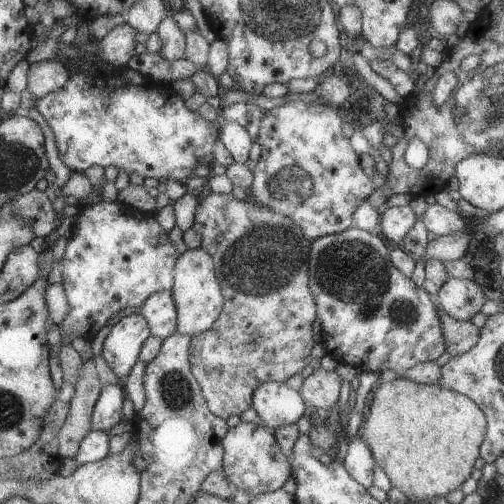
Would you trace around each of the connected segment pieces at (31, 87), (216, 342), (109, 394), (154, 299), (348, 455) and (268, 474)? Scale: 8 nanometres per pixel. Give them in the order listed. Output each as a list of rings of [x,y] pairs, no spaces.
[[[50,58],[29,65],[26,78],[28,79],[27,91],[39,99],[55,90],[63,89],[69,81],[69,74],[62,62],[56,62]]]
[[[203,192],[198,196],[198,204],[194,213],[194,222],[191,226],[193,230],[201,237],[200,248],[205,250],[214,263],[214,274],[220,287],[223,303],[219,317],[213,322],[213,325],[200,334],[190,337],[188,362],[191,375],[199,384],[203,399],[206,401],[207,409],[221,419],[227,419],[232,415],[240,415],[248,408],[252,407],[253,392],[262,384],[269,381],[285,382],[289,377],[301,370],[310,362],[310,352],[314,346],[312,338],[312,328],[316,317],[316,305],[309,289],[308,278],[308,260],[311,240],[302,236],[302,229],[296,226],[289,218],[274,212],[272,209],[261,204],[253,204],[247,200],[235,200],[230,193]]]
[[[119,385],[100,386],[100,392],[91,414],[91,430],[108,433],[120,422],[123,393]]]
[[[156,291],[147,296],[139,315],[147,322],[153,337],[163,340],[176,333],[176,311],[170,291]]]
[[[358,435],[348,442],[343,464],[355,482],[361,484],[365,489],[372,486],[373,470],[376,464],[369,448]]]
[[[239,421],[233,428],[228,428],[221,445],[224,477],[229,484],[245,491],[250,497],[281,489],[290,478],[290,467],[286,457],[279,449],[273,432],[262,424],[258,426]]]

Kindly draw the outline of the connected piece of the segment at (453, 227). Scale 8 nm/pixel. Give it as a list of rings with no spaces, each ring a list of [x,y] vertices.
[[[436,203],[433,206],[427,206],[427,210],[423,212],[419,220],[435,237],[464,231],[468,226],[467,220],[460,218],[455,211],[449,211]]]

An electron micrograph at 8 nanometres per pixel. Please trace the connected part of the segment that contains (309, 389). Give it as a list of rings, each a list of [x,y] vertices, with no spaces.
[[[320,367],[303,380],[298,394],[312,411],[328,411],[339,400],[340,380],[335,370],[327,371]]]

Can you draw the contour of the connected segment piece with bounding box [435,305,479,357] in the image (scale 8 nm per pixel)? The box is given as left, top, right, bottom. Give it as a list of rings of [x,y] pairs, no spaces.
[[[436,305],[435,308],[442,329],[445,351],[450,357],[464,354],[475,346],[479,339],[479,329],[469,320],[454,320],[441,307]]]

